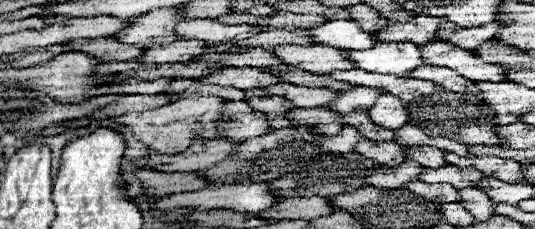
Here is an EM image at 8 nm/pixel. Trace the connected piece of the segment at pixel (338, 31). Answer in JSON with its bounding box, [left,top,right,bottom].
[307,19,379,49]

